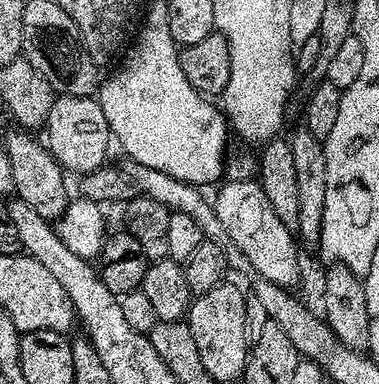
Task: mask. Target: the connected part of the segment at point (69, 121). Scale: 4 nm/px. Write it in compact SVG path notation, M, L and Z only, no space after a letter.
M61 94L56 97L50 108L50 116L46 123L46 145L58 165L64 167L69 175L79 176L94 172L99 166L105 165L108 158L108 142L110 131L97 99L89 96L70 96Z

